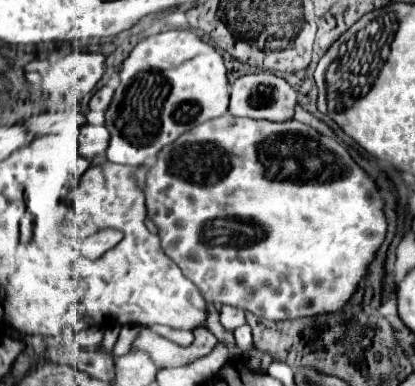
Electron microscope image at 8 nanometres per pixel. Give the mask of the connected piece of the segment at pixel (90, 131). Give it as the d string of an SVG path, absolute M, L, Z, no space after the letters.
M86 125L82 129L82 137L80 137L80 147L82 147L82 155L86 159L92 159L100 153L106 151L110 141L110 133L104 125Z

